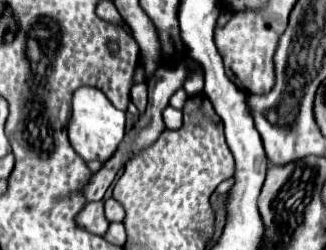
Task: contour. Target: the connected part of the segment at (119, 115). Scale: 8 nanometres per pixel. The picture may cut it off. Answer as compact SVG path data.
M81 87L73 95L73 113L69 121L69 141L85 161L107 161L113 157L125 137L125 111L119 111L103 91Z

